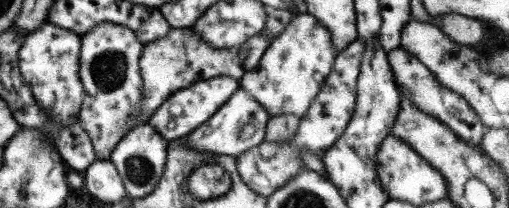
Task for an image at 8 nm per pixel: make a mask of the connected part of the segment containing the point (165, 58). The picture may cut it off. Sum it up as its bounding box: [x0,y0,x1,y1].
[133,28,271,126]

